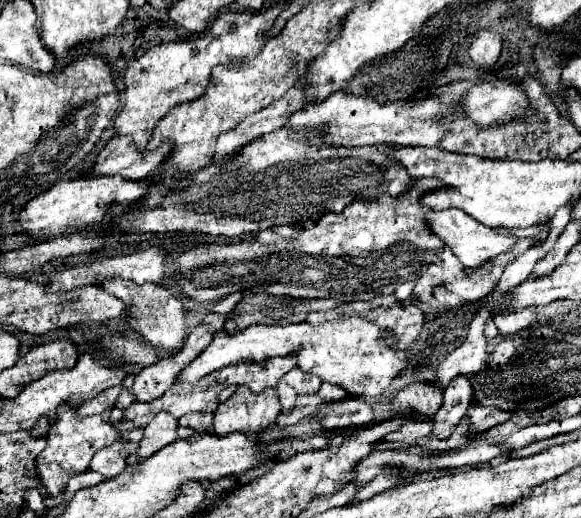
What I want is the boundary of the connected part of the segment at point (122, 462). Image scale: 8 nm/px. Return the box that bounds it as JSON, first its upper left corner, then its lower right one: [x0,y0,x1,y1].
[90,442,126,476]

